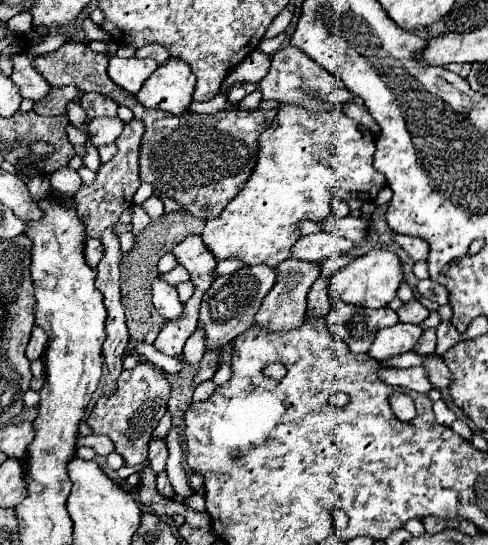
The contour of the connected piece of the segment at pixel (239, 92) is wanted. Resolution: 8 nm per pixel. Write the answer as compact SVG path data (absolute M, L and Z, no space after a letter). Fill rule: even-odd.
M242 82L242 84L234 84L232 88L230 88L230 92L228 92L228 98L230 98L230 102L232 104L236 104L236 102L240 102L244 96L248 96L252 90L256 90L258 86L256 84L252 84L252 82Z

